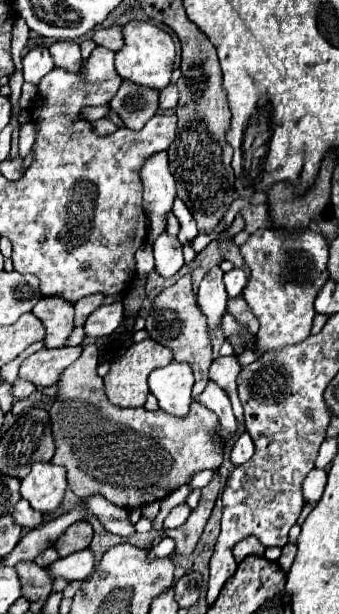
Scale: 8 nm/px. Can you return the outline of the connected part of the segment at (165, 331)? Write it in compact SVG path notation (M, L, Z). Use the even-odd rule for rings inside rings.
M190 275L180 277L172 287L164 289L156 301L154 307L146 319L146 331L150 333L150 339L166 345L172 349L174 359L176 361L186 361L192 365L194 375L196 375L196 383L194 383L194 401L198 401L202 389L208 383L208 367L212 363L212 347L210 347L210 337L206 333L206 317L202 315L200 307L194 301L192 295L192 279ZM174 313L176 317L174 317Z

